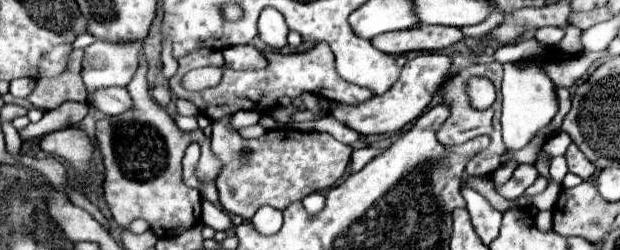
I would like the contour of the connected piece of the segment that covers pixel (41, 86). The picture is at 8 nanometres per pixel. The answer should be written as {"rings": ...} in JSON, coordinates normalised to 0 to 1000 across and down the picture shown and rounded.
{"rings":[[[123,196],[113,220],[110,276],[90,316],[65,316],[58,356],[48,372],[45,404],[68,444],[90,436],[103,404],[139,404],[139,348],[129,308],[132,276],[132,196]]]}

